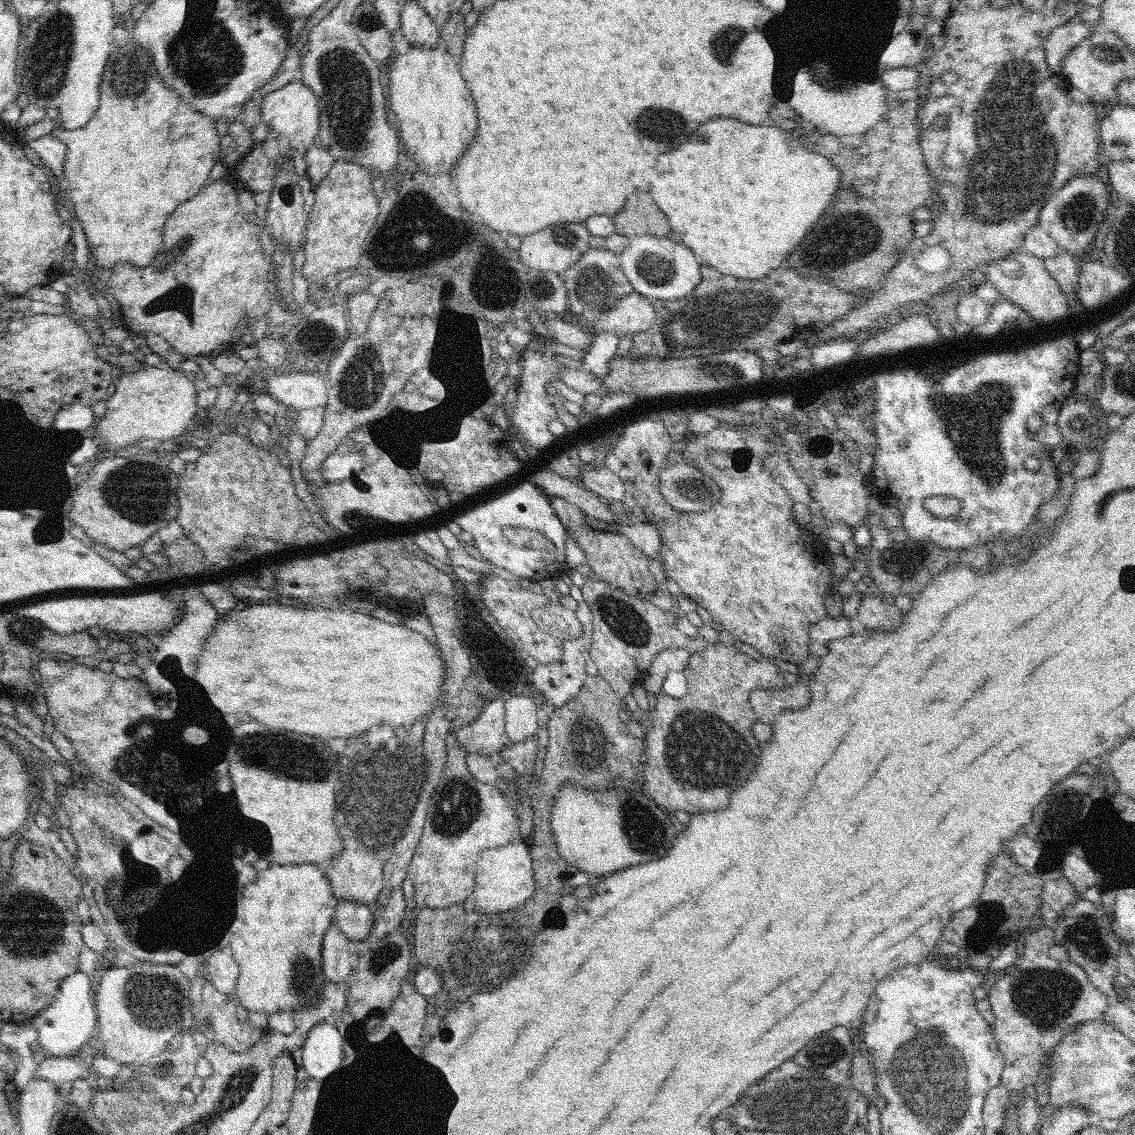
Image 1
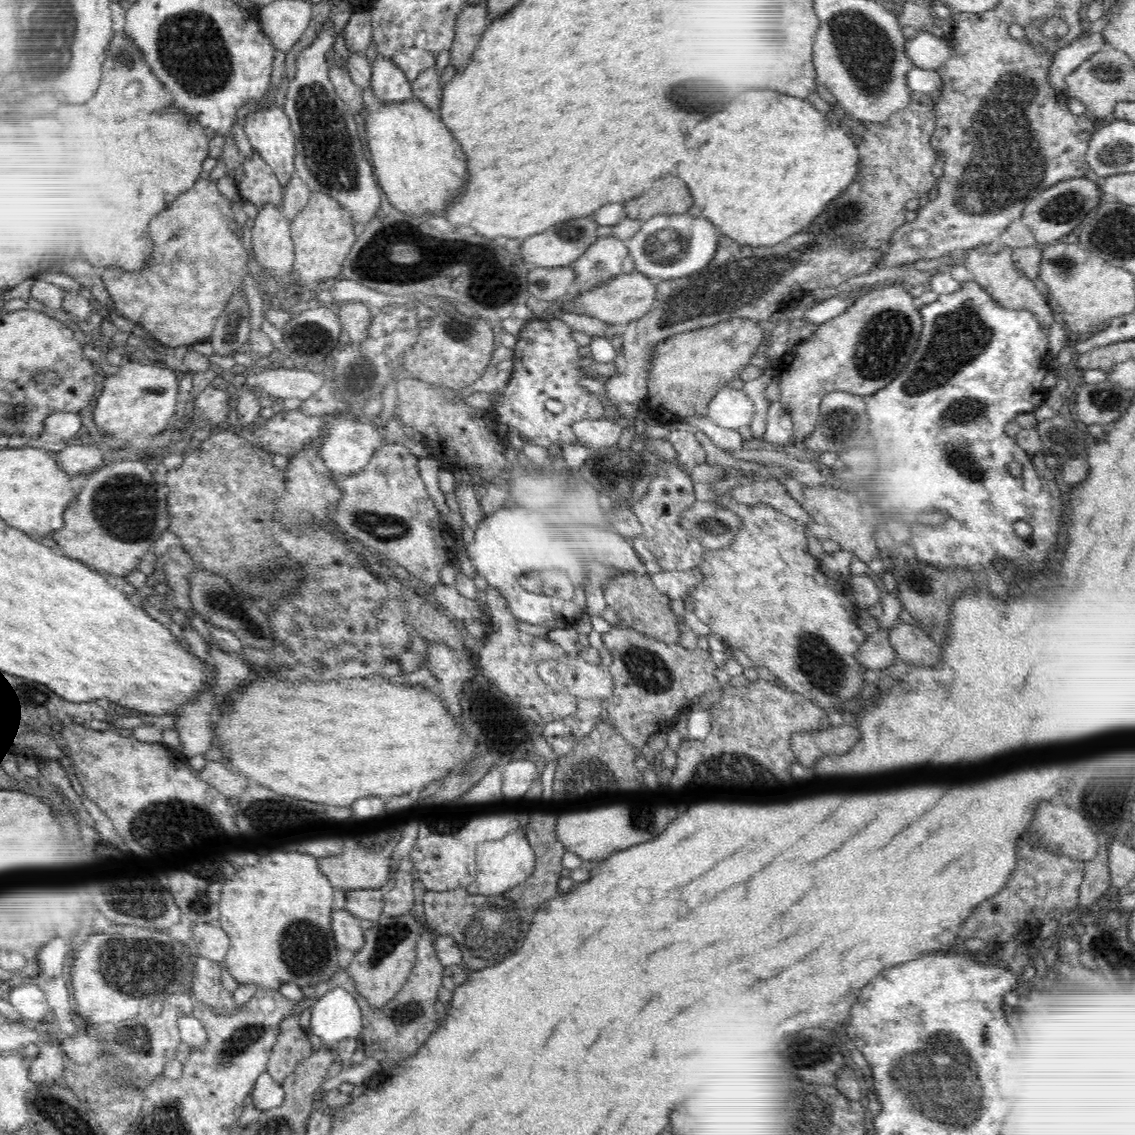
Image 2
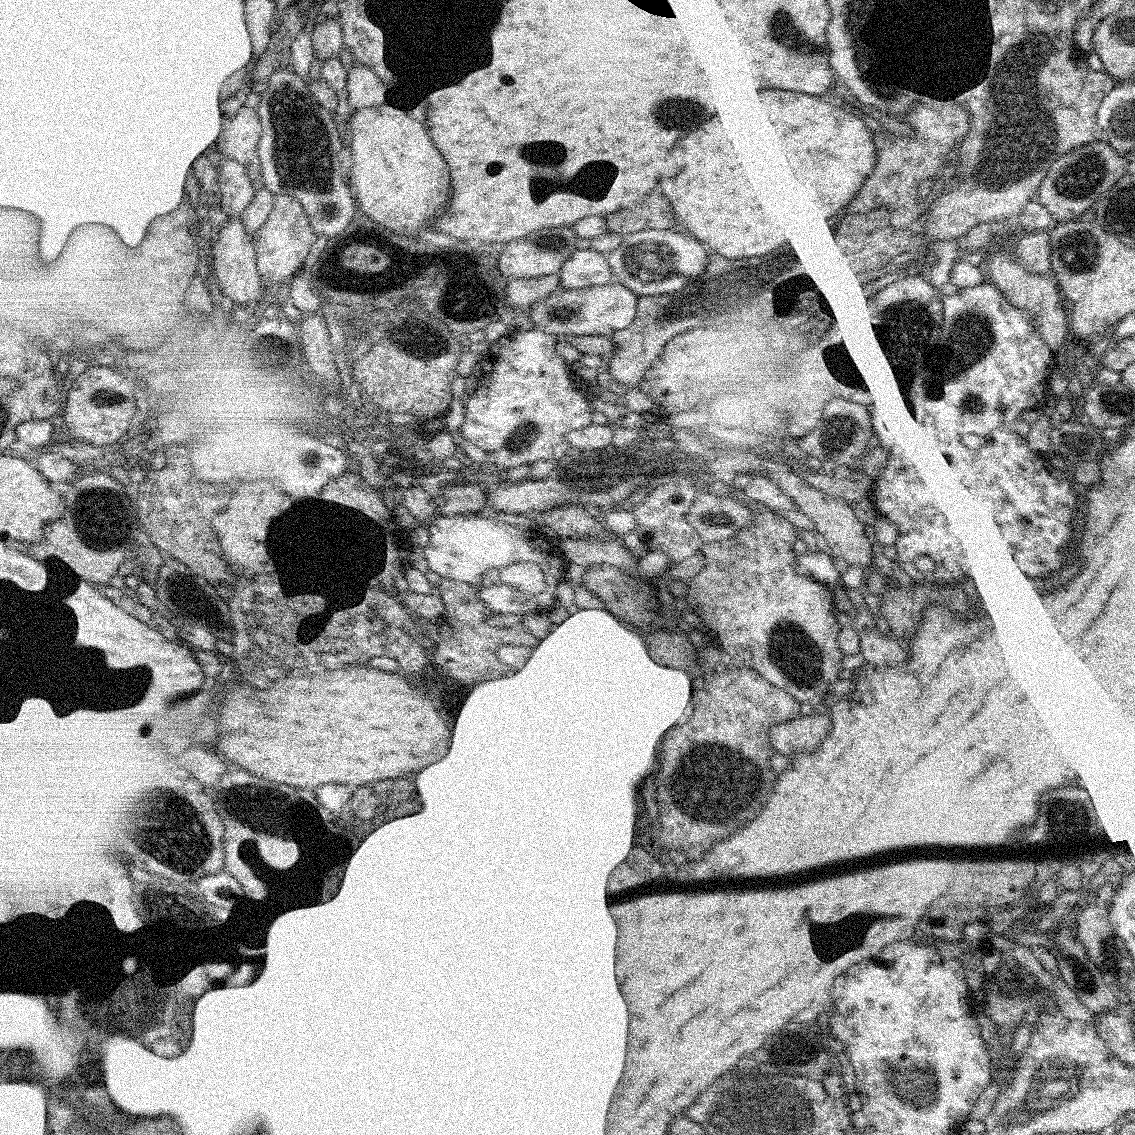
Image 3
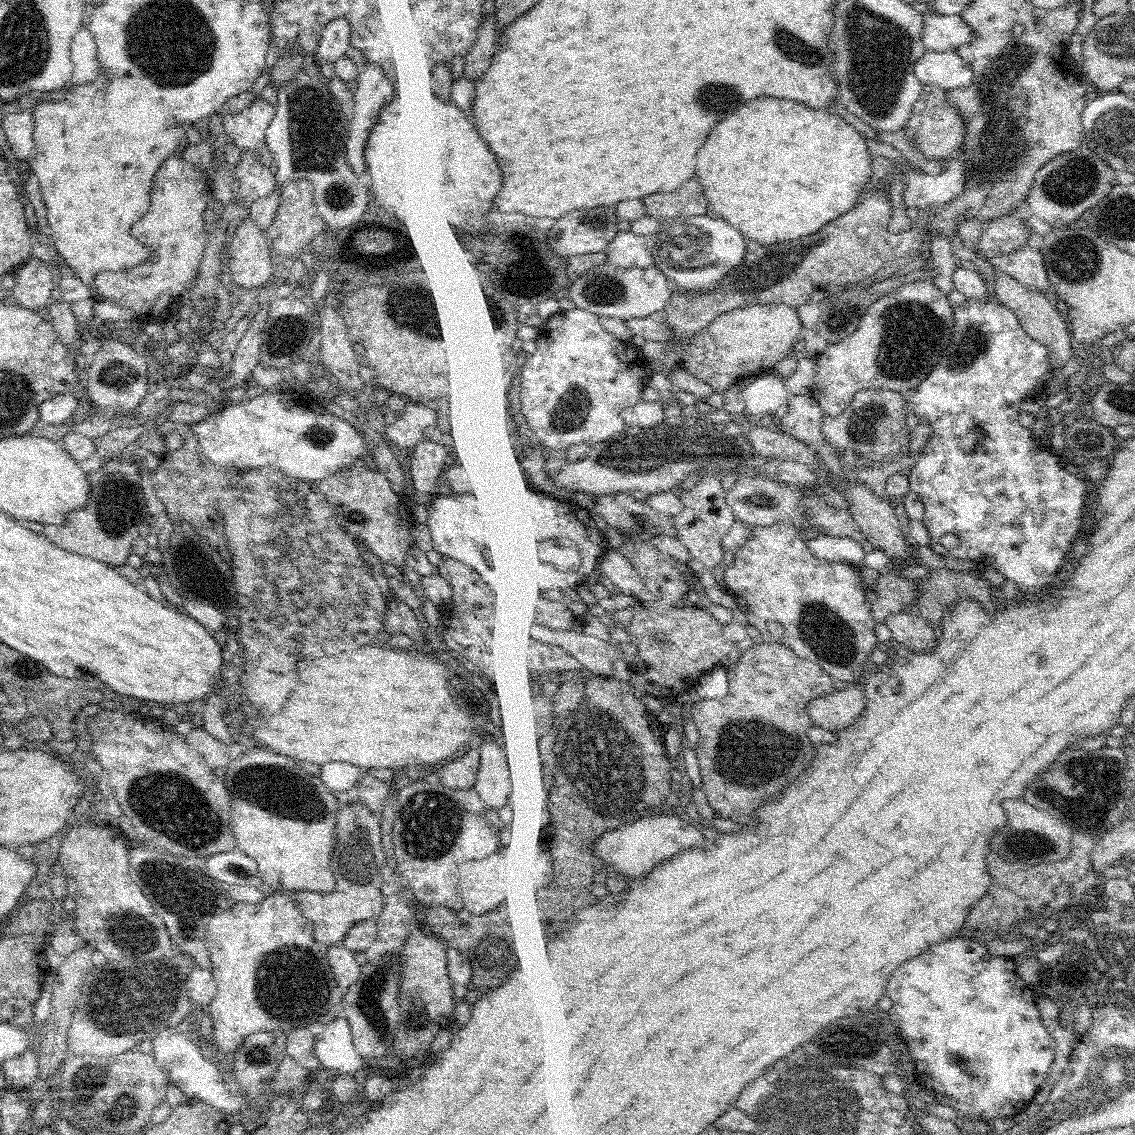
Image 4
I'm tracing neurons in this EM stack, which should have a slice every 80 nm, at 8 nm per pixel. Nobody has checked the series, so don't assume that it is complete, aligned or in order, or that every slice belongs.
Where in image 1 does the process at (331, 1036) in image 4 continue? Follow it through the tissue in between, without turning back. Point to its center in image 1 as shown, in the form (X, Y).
(323, 1052)

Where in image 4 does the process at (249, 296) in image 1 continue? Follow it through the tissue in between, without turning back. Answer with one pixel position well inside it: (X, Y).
(175, 225)

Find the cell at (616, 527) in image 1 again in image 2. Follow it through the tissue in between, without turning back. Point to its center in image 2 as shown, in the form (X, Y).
(673, 586)

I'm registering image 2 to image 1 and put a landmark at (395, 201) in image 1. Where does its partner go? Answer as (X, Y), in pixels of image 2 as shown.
(375, 229)

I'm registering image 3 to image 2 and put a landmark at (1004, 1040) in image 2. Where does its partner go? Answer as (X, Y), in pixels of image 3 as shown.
(965, 1035)

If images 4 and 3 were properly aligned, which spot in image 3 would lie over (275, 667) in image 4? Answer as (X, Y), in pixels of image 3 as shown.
(265, 684)

